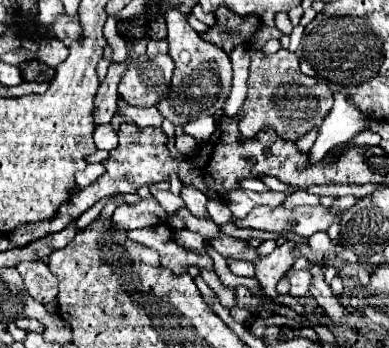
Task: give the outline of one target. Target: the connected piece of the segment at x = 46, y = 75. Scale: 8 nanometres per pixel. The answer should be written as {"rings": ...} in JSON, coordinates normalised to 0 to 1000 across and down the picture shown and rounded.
{"rings":[[[82,170],[82,175],[67,175],[51,187],[57,198],[57,216],[62,216],[62,233],[98,233],[98,239],[123,239],[134,233],[144,198],[103,181],[98,170]]]}

